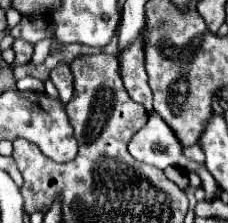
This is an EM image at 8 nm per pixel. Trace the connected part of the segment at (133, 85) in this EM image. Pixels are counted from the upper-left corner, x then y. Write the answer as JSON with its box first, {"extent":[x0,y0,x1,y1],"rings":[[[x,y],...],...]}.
{"extent":[120,35,153,112],"rings":[[[140,35],[140,39],[136,43],[132,43],[126,51],[120,53],[120,57],[122,57],[120,71],[122,71],[122,79],[124,79],[128,95],[150,112],[153,110],[153,93],[148,84],[144,61],[142,61],[144,59],[142,45],[144,43],[142,43],[142,35]]]}

